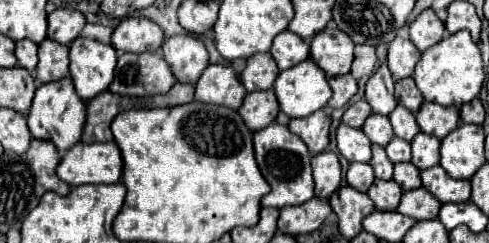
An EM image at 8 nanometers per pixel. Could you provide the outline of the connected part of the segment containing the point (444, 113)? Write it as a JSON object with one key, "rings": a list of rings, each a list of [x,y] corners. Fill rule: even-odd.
{"rings":[[[424,101],[420,111],[416,113],[416,121],[418,121],[422,133],[444,139],[450,131],[454,131],[458,127],[460,113],[456,107],[442,107],[438,103]]]}

